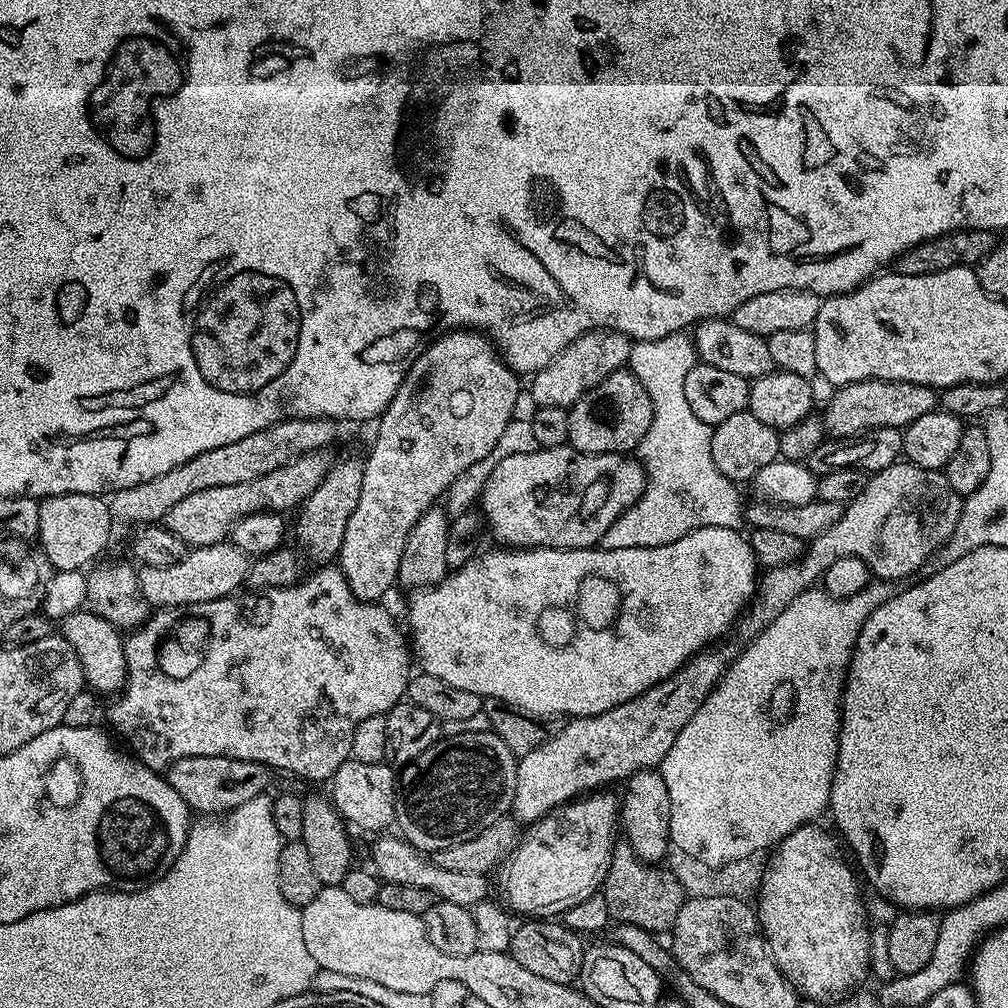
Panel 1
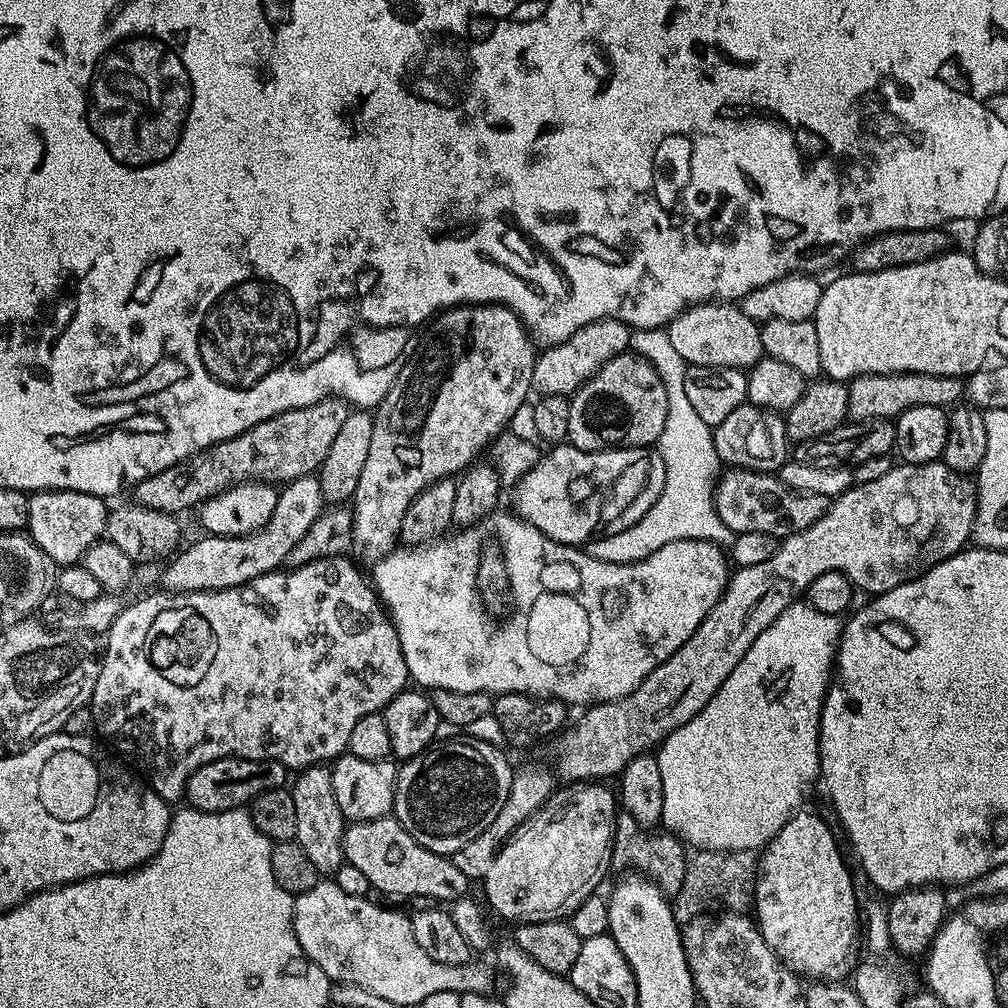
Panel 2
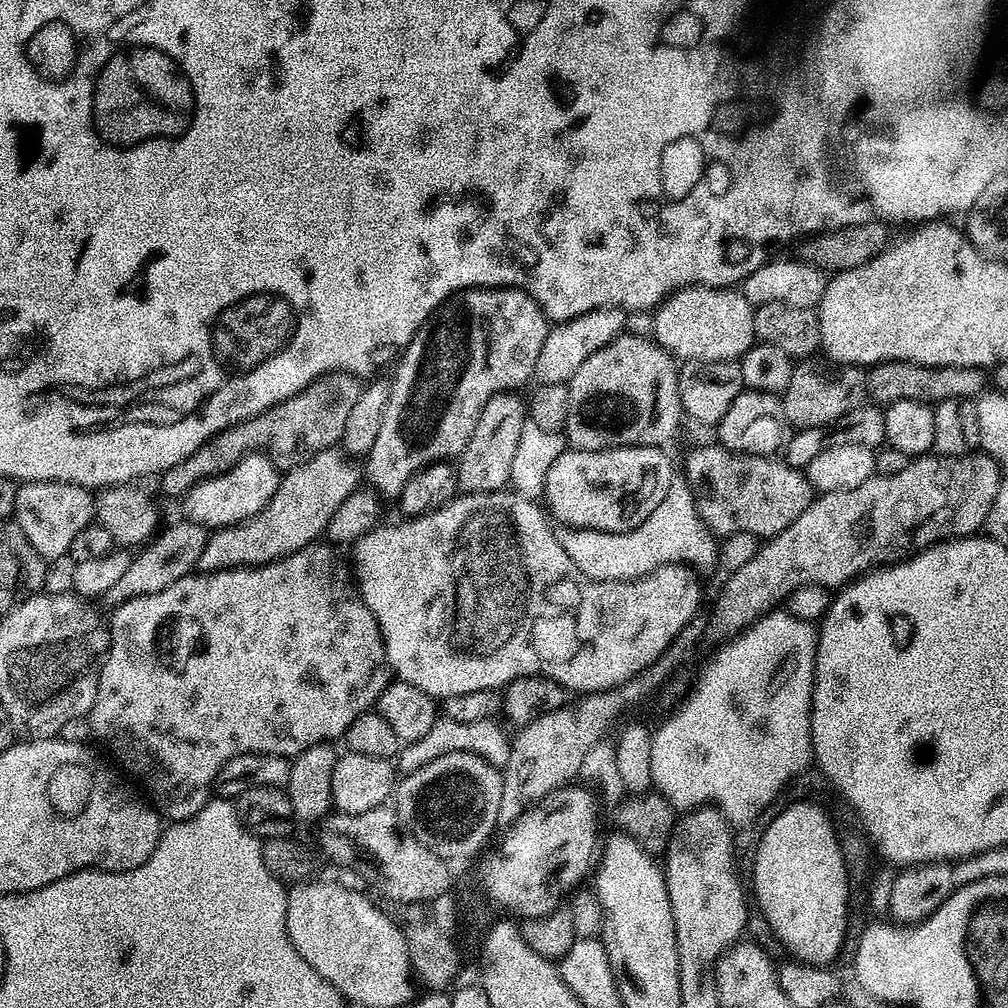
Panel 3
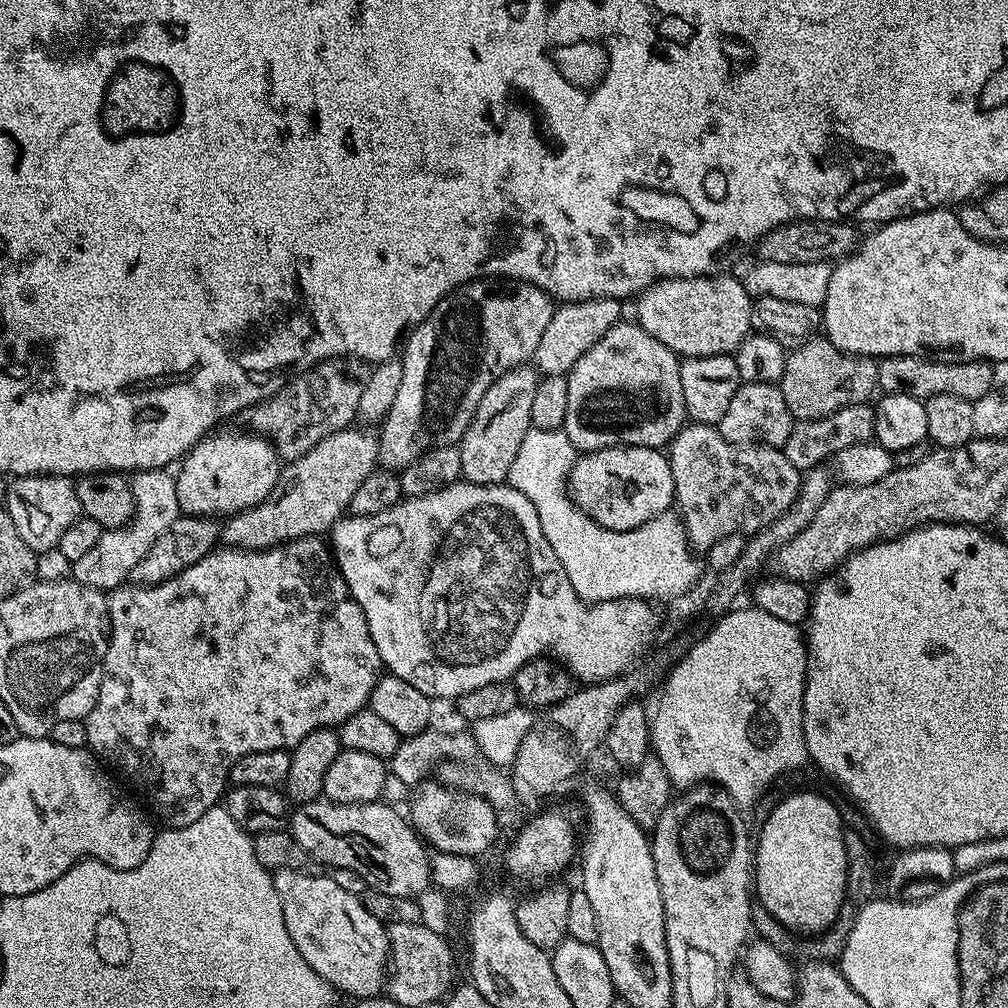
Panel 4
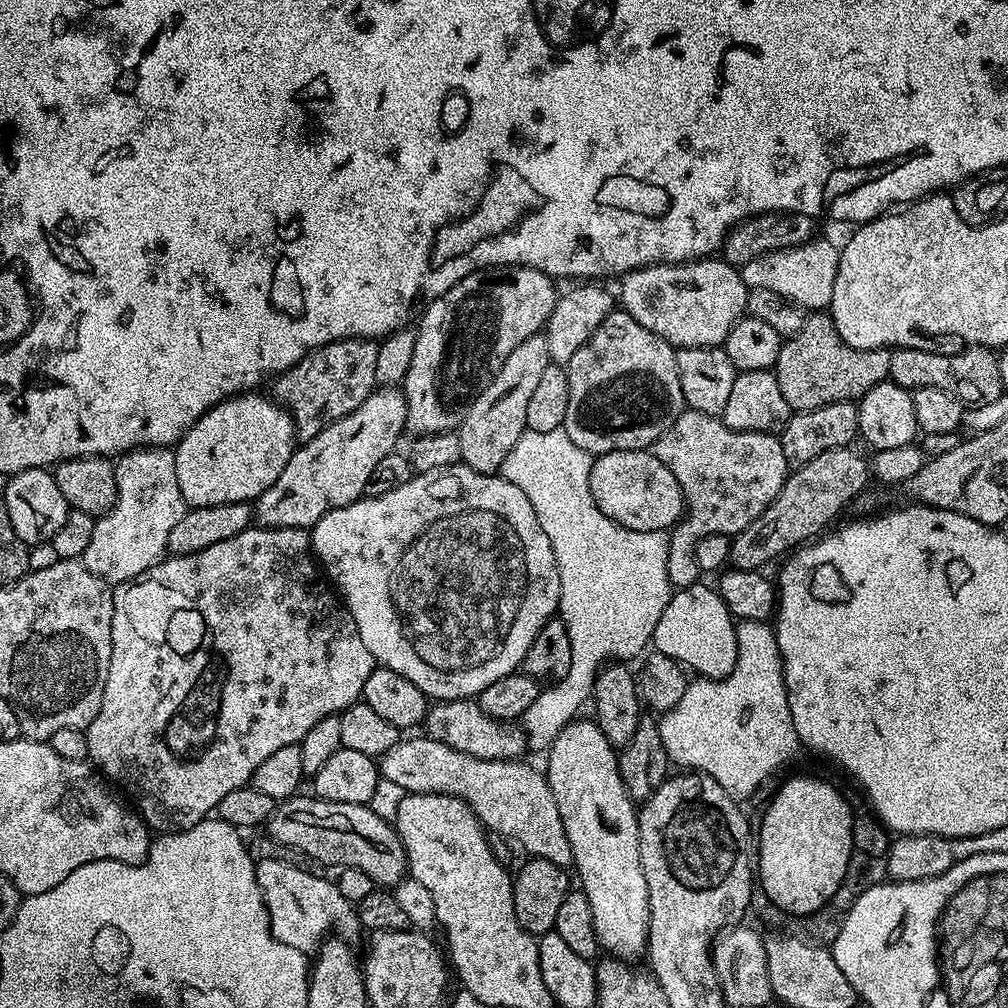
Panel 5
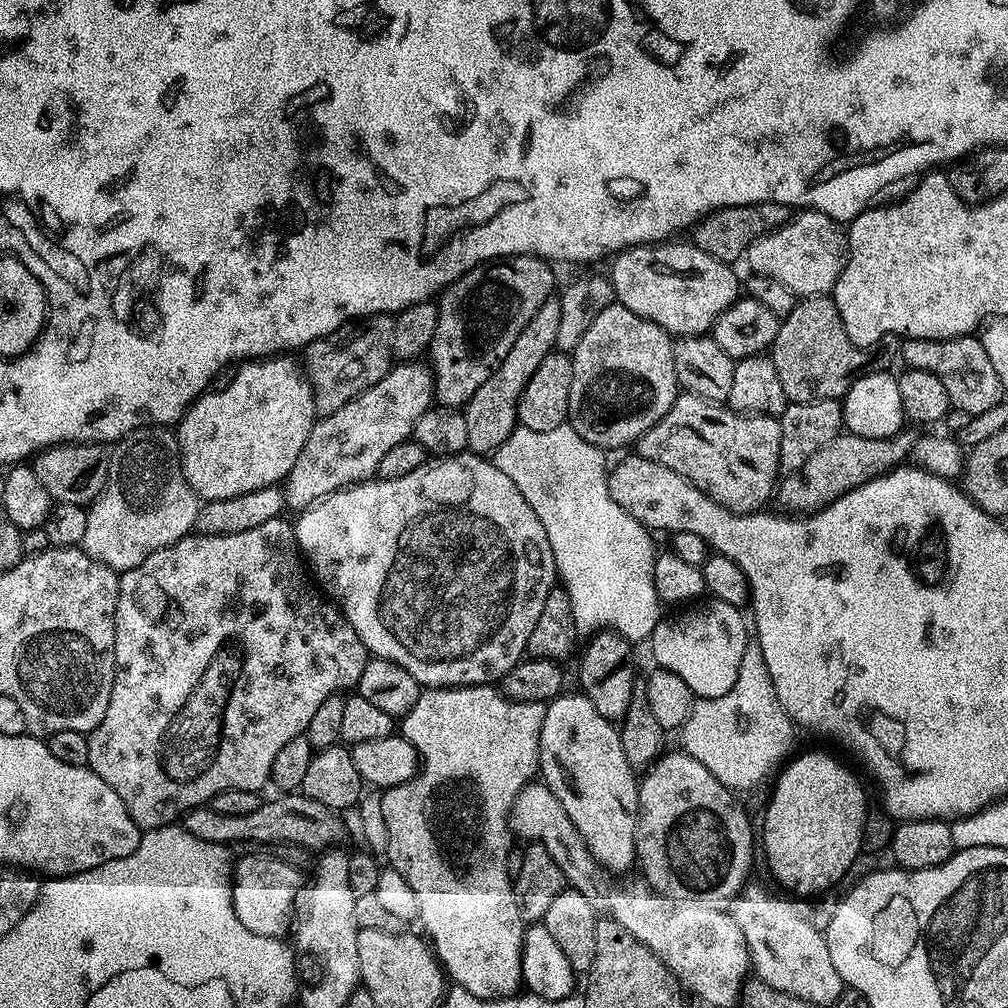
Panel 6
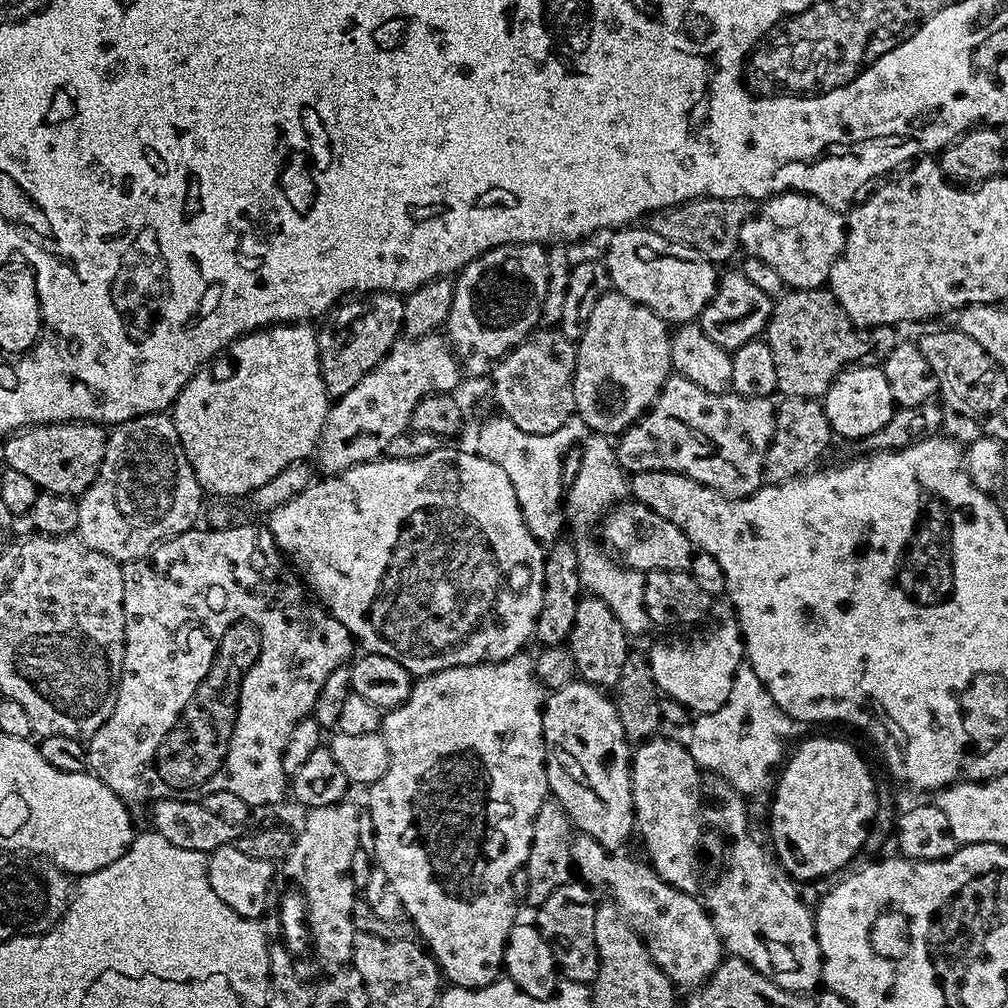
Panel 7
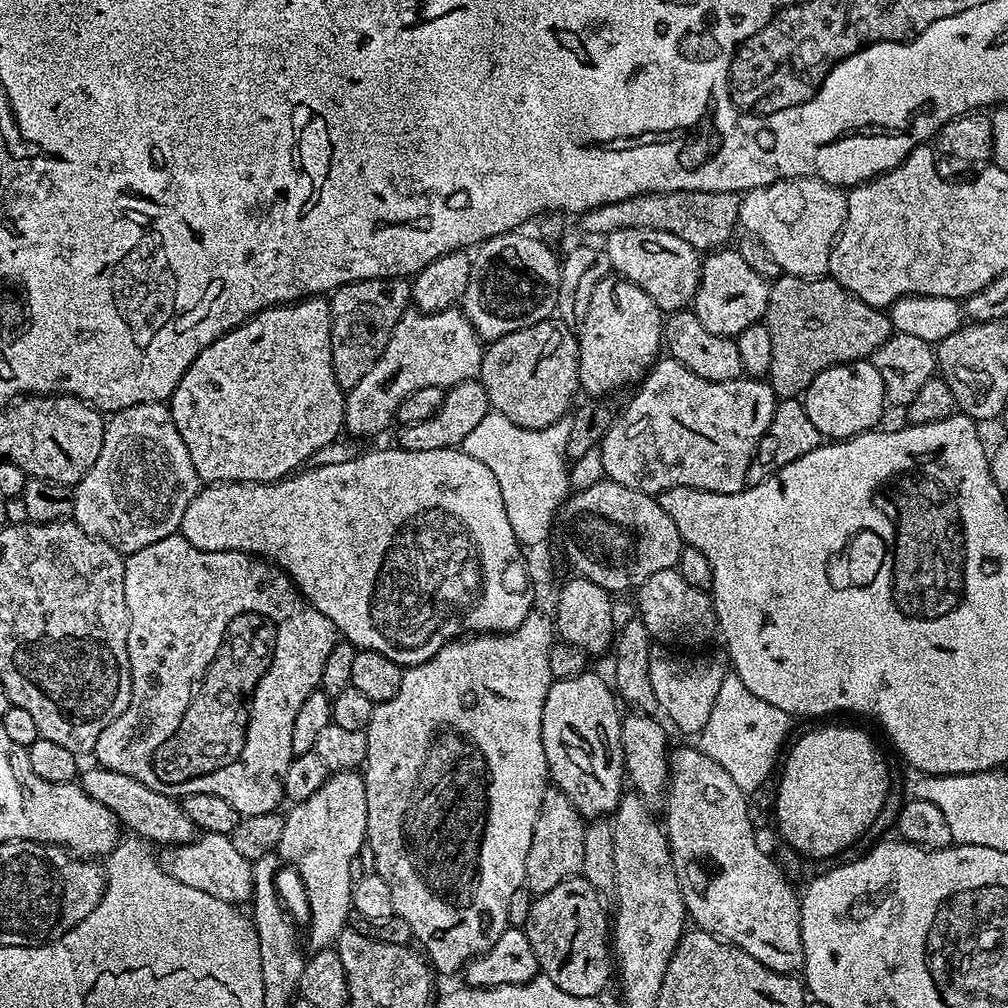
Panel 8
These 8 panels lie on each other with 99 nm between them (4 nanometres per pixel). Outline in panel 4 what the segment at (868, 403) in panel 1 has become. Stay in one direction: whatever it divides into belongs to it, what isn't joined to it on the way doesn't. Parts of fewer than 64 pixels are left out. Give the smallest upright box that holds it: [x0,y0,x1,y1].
[878,356,997,401]

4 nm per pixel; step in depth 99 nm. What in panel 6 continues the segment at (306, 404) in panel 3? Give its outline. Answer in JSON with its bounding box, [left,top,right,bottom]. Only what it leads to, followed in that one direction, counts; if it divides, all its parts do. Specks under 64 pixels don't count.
[302,315,394,413]

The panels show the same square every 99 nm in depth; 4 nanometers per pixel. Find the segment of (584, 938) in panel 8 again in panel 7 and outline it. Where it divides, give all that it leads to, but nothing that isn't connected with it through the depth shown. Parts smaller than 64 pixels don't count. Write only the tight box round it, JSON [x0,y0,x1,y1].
[534,882,600,985]

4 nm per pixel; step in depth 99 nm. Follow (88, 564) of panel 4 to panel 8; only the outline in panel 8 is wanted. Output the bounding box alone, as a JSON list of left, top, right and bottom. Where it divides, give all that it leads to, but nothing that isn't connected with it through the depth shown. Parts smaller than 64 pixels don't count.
[72,403,201,554]

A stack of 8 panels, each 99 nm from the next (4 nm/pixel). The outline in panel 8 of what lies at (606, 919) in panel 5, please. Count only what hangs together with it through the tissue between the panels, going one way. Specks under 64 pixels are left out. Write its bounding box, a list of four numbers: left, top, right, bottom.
[542,670,626,818]

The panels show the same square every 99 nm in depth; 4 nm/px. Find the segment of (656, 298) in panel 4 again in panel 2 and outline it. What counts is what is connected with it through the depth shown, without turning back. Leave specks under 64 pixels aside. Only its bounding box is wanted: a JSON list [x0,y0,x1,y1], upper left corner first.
[666,302,764,370]

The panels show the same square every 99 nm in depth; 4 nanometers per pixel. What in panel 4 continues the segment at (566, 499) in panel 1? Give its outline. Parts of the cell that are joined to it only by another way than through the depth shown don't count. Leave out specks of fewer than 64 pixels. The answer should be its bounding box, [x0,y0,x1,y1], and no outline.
[567,448,673,532]

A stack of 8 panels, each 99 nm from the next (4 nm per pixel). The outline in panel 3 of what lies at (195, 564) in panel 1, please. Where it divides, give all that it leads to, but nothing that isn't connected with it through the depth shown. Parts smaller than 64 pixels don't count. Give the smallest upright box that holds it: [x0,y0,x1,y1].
[198,448,362,573]

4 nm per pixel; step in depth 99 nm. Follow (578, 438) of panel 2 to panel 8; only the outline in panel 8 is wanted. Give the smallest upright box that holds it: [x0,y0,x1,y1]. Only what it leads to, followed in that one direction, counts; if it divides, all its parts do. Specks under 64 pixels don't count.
[578,274,664,398]

